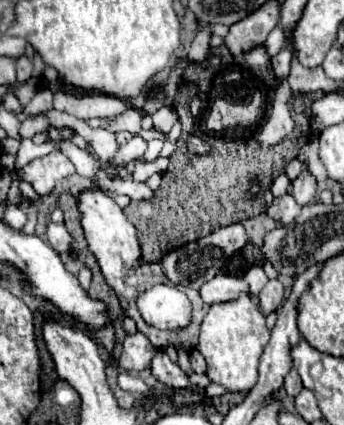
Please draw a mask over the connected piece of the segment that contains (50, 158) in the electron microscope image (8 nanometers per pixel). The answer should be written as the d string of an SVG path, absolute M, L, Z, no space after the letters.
M54 151L46 157L30 161L22 169L20 177L26 179L28 183L32 183L36 193L42 197L42 195L48 195L60 179L70 177L74 173L76 173L76 169L74 169L72 161L62 151Z

